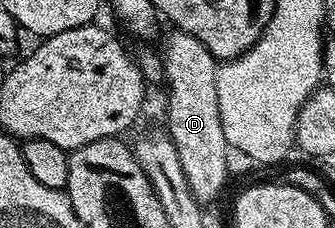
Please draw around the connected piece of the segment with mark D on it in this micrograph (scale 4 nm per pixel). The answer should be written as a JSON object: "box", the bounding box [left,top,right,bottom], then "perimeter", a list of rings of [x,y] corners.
{"box":[159,28,231,204],"perimeter":[[[176,28],[159,42],[159,53],[165,69],[164,85],[169,86],[169,127],[167,133],[179,152],[179,164],[183,164],[183,176],[187,176],[187,184],[198,202],[208,204],[221,194],[225,181],[229,178],[229,154],[231,147],[227,136],[223,136],[223,124],[219,120],[219,96],[217,95],[218,59],[195,36]]]}

